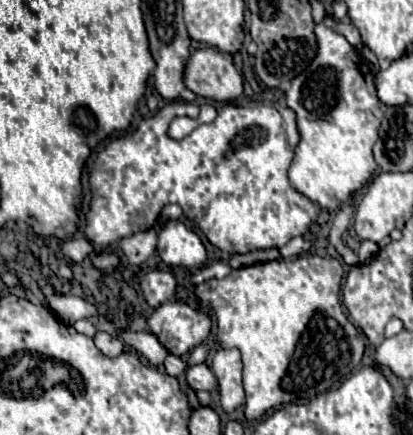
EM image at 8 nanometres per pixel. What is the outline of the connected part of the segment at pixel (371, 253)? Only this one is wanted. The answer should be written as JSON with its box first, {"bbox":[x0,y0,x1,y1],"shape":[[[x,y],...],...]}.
{"bbox":[358,241,380,263],"shape":[[[362,241],[362,245],[360,245],[358,251],[358,259],[360,259],[360,263],[364,263],[364,261],[376,257],[378,251],[380,251],[380,249],[378,249],[376,243],[372,243],[372,241]]]}

